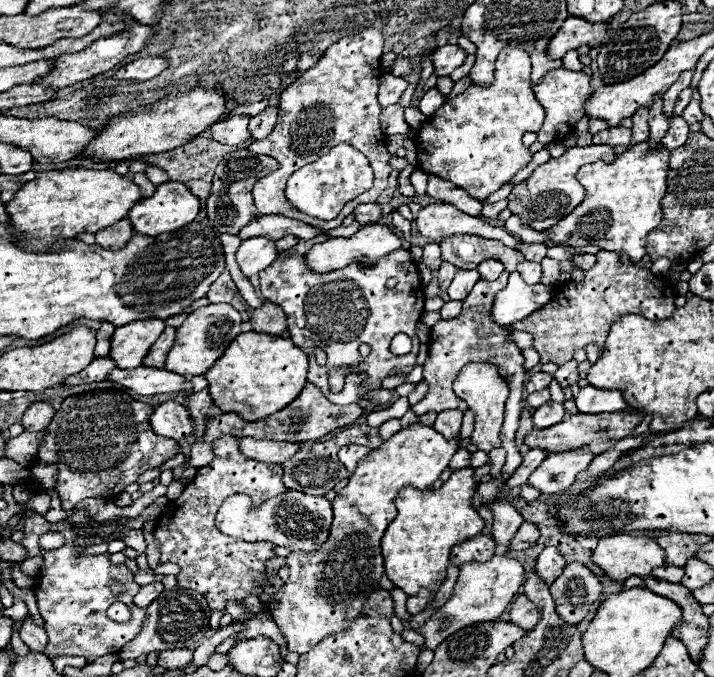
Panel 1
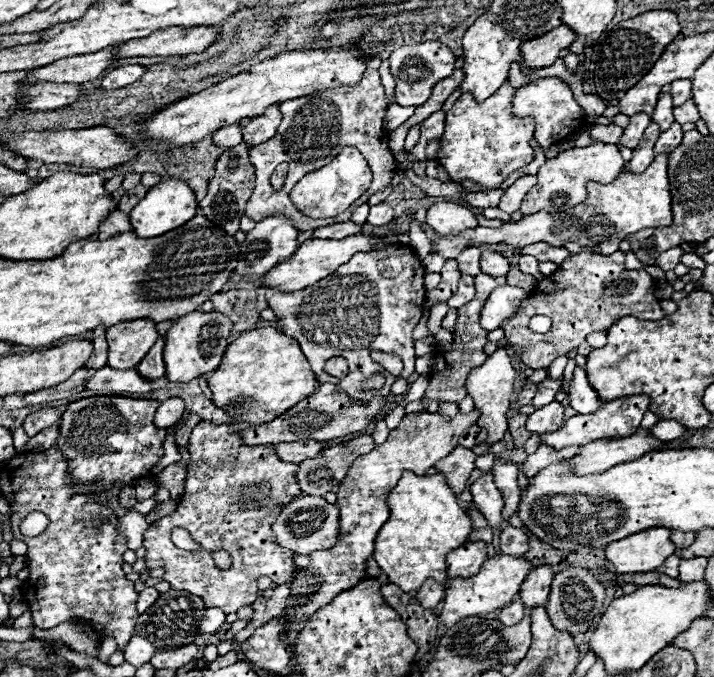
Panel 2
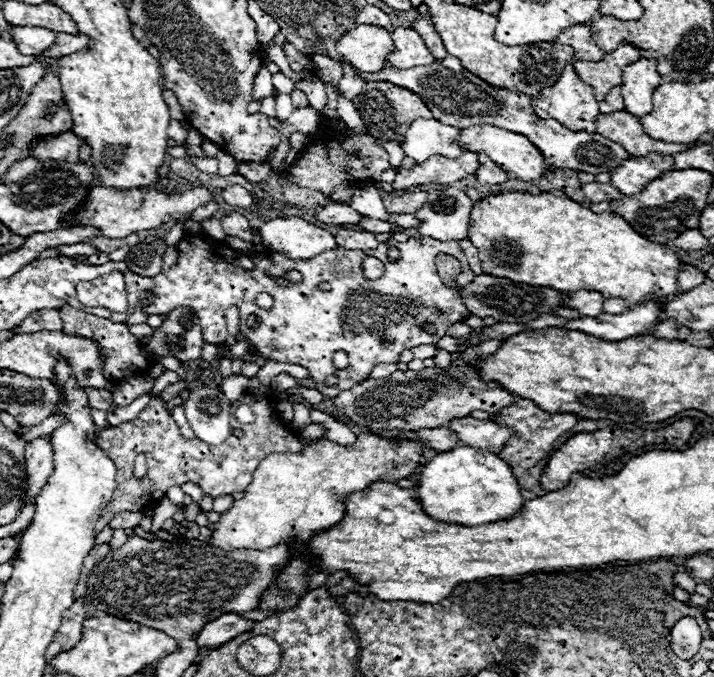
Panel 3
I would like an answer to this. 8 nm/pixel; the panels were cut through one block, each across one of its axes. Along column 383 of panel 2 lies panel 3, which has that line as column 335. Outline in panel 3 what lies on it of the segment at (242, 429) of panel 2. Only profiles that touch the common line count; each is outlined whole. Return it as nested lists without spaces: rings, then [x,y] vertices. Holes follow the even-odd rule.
[[[464,362],[452,364],[448,372],[440,368],[424,368],[422,372],[396,370],[388,378],[368,378],[346,392],[340,392],[334,398],[334,406],[340,414],[348,416],[354,426],[366,428],[374,434],[386,430],[416,432],[420,428],[438,428],[446,426],[446,420],[466,418],[474,410],[482,410],[488,414],[500,412],[512,402],[512,394],[502,390],[498,384],[484,384],[474,372],[474,368]]]

